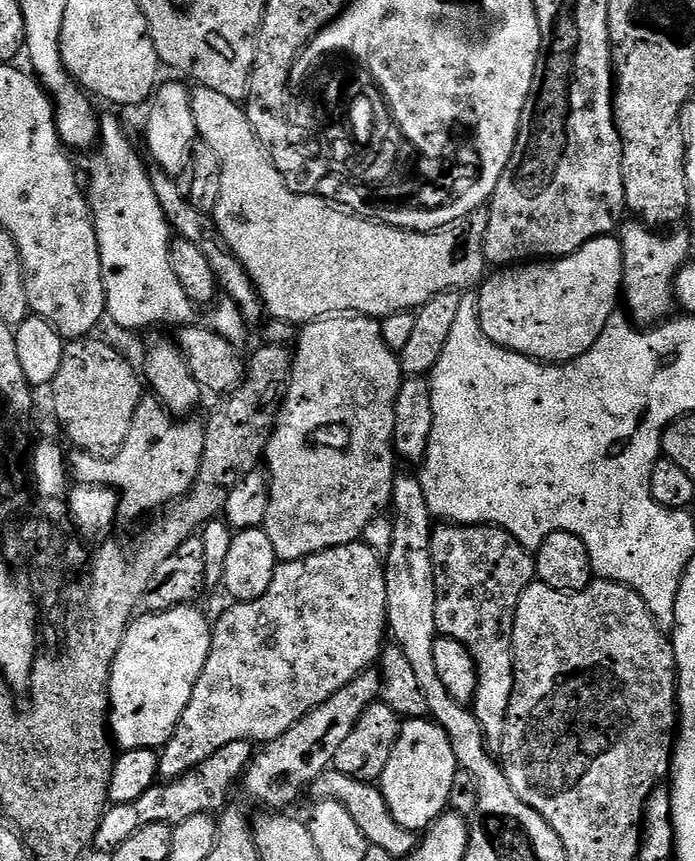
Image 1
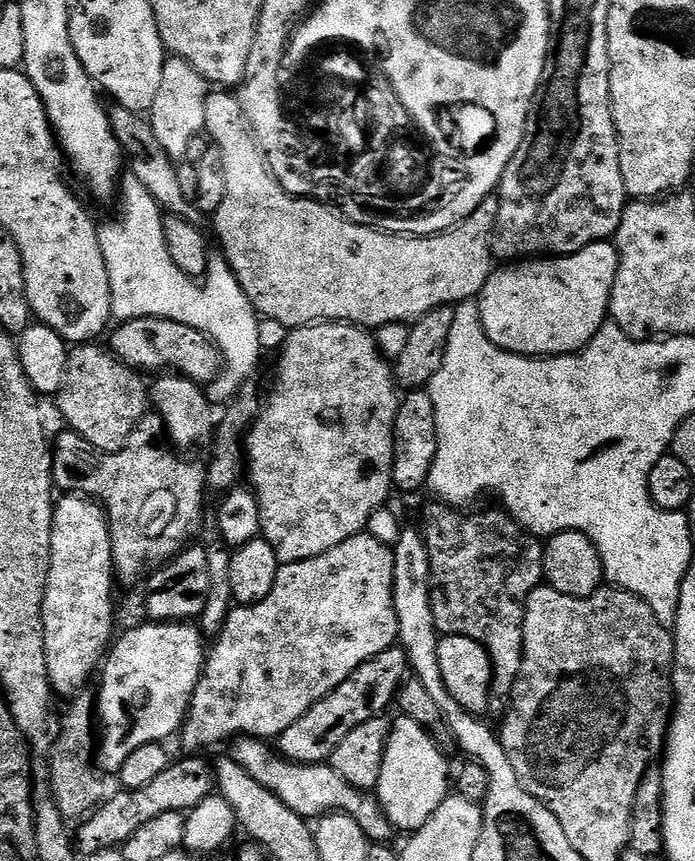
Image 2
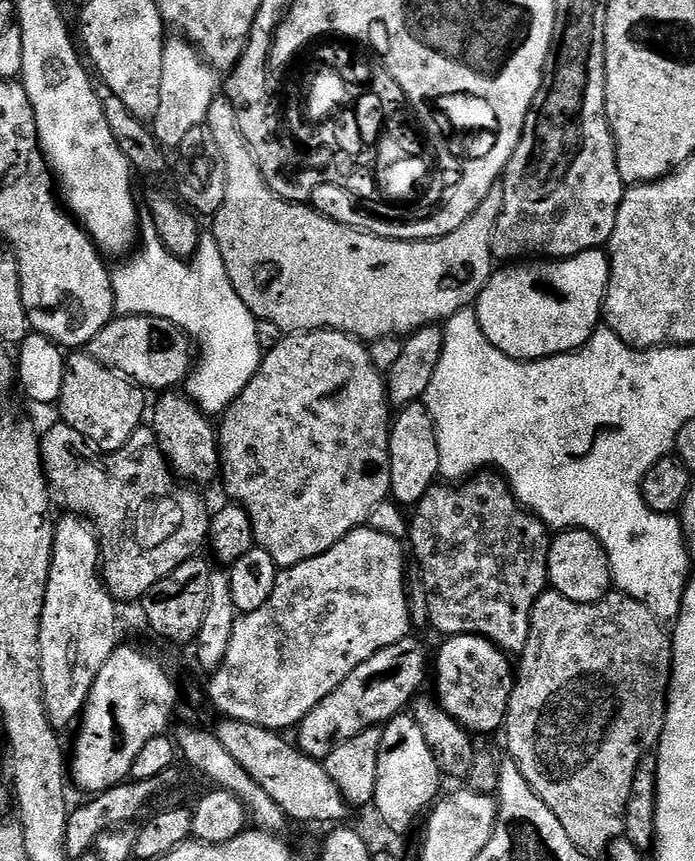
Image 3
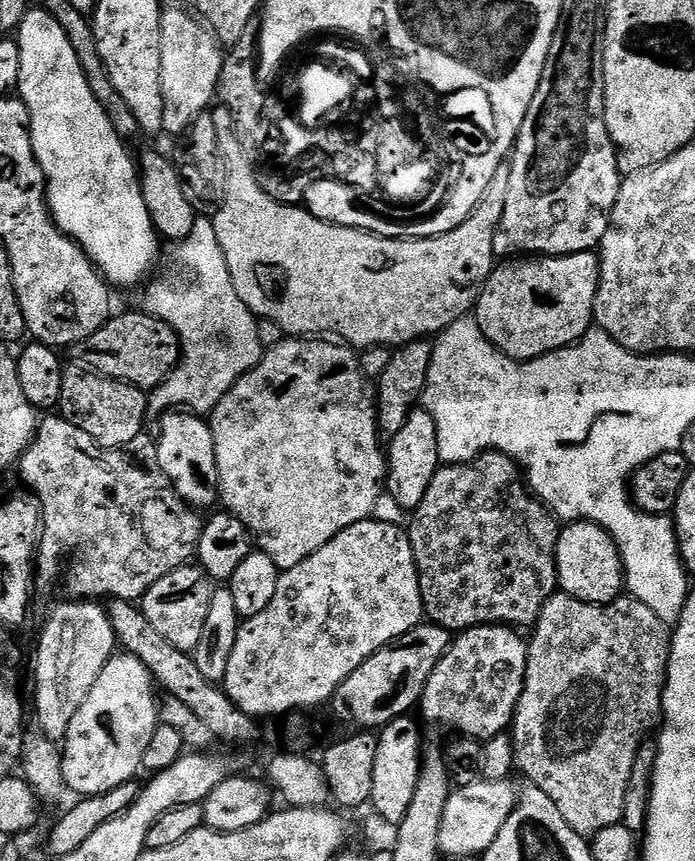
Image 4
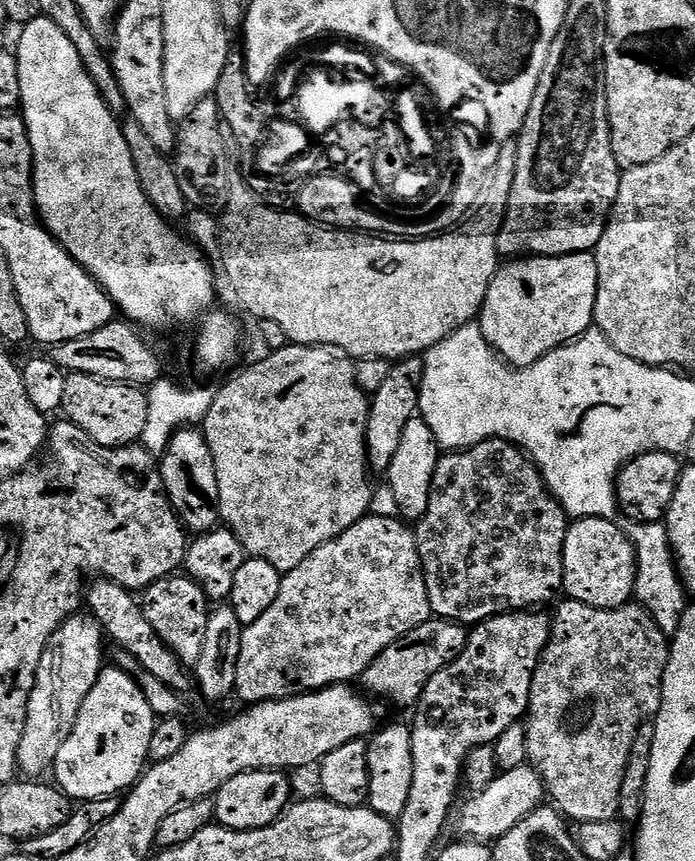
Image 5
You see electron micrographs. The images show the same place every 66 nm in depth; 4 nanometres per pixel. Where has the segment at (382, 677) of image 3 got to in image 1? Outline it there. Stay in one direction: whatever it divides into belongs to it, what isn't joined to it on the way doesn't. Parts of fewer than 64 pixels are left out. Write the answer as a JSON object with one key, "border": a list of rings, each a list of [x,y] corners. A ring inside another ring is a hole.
{"border":[[[361,674],[351,680],[342,690],[338,690],[326,702],[312,708],[282,738],[274,738],[255,753],[248,764],[248,771],[242,780],[242,788],[248,791],[252,800],[265,804],[268,810],[288,810],[300,796],[307,784],[312,784],[327,768],[330,768],[338,746],[348,737],[350,730],[358,722],[360,715],[369,704],[377,699],[376,691],[382,688],[379,675]]]}

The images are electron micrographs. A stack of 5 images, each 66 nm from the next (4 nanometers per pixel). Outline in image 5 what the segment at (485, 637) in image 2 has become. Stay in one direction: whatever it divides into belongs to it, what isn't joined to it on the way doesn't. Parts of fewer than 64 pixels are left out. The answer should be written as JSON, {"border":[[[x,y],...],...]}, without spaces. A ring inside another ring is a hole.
{"border":[[[483,440],[469,448],[462,448],[459,452],[444,452],[434,470],[434,482],[430,486],[430,506],[426,506],[426,514],[422,514],[422,518],[414,524],[418,558],[422,562],[426,578],[426,594],[430,598],[433,617],[453,620],[455,624],[475,626],[491,616],[500,616],[504,612],[532,610],[537,606],[544,606],[544,603],[551,598],[552,591],[555,588],[557,591],[558,582],[564,579],[562,554],[569,523],[570,517],[564,507],[552,499],[552,493],[546,486],[540,468],[519,444],[514,444],[511,440]]]}

